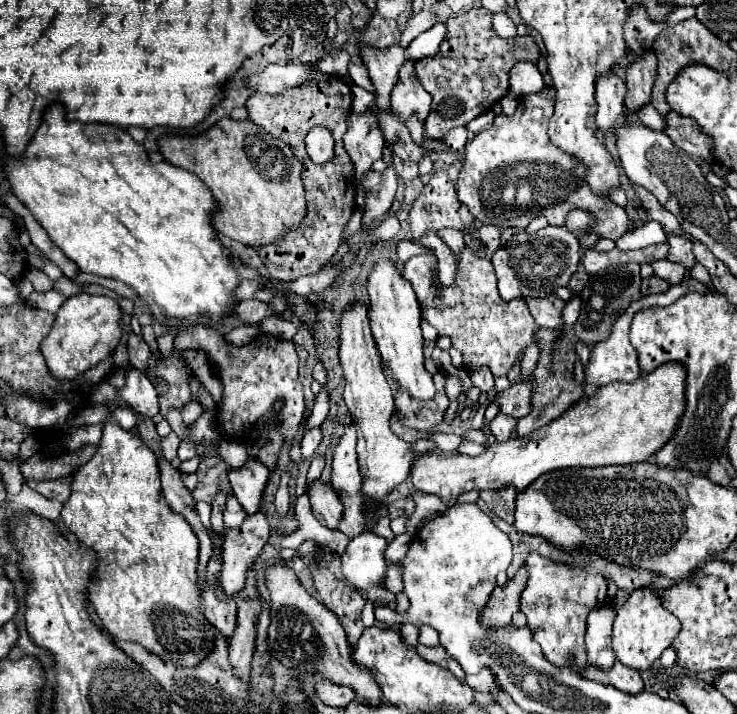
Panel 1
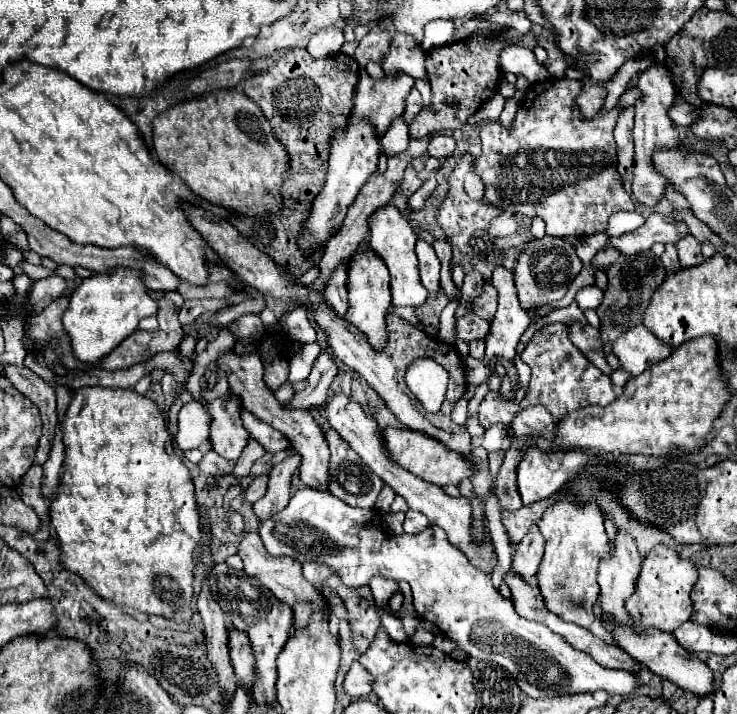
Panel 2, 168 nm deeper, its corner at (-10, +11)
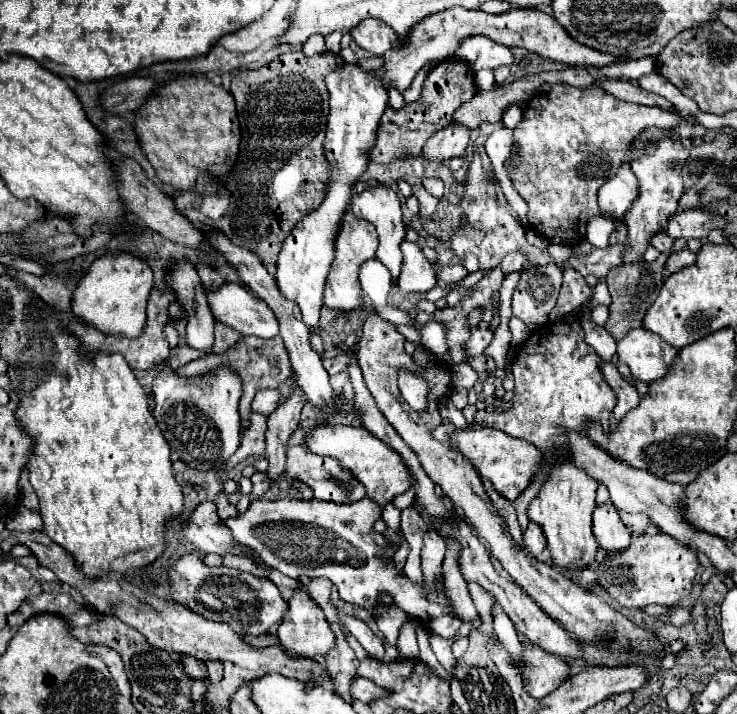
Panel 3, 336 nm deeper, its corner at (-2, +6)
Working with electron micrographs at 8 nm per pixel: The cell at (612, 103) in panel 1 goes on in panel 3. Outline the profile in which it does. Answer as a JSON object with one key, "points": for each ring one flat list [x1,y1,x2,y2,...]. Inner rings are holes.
{"points":[[622,165,612,181,606,181,598,191,598,205,602,217,610,217,614,221,622,221,630,211,632,201,636,201,638,185,636,177,628,165]]}

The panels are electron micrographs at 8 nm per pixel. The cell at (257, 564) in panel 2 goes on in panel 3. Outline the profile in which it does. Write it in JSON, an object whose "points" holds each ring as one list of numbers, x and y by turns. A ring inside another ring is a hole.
{"points":[[204,501,196,505,186,521,182,521,184,537,202,553,216,555,242,555,240,543,228,535,228,529,220,523,214,501]]}

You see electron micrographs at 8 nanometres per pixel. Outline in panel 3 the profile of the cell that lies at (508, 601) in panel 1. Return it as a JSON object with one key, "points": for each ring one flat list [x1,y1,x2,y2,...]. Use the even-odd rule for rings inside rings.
{"points":[[530,521,524,531,524,543,526,543,526,551,534,557,538,557,546,549,544,533,540,533,540,525,536,525,534,521]]}

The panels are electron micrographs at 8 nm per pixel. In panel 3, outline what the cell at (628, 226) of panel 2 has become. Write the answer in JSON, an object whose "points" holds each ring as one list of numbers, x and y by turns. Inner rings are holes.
{"points":[[592,217,586,225,586,241,594,247,608,247,610,235,616,229,616,223,606,217]]}

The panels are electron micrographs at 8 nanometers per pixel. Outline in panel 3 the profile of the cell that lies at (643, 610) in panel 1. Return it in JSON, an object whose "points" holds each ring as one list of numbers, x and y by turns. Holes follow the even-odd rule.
{"points":[[668,533,632,535,624,553,610,553,592,569,598,575,598,587,616,599,622,607,646,607,652,603,674,605,690,595,698,571,698,557,692,547,676,541]]}

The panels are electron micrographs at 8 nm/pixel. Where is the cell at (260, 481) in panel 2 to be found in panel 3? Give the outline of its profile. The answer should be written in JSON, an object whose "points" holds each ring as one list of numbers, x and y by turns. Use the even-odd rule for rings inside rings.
{"points":[[254,473,250,479,254,483,252,495,256,495,256,497,262,497,274,485,274,479,270,479,266,473]]}

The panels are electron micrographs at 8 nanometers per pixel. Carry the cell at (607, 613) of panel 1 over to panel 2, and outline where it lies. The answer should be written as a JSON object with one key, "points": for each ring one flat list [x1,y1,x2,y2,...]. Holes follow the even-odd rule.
{"points":[[618,532,616,534,616,552,608,554,600,562,600,570,598,570,598,584,600,584,598,606,600,606,602,618,612,620,610,624,606,624,606,630,610,636,612,636,612,624,626,624,626,620,630,620,630,616,624,608,624,602,636,590,636,576,640,576,640,564,642,564,642,558,640,558,638,548,632,542,632,538,624,532]]}

